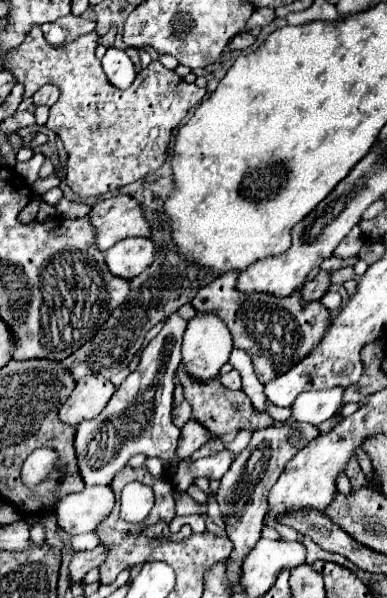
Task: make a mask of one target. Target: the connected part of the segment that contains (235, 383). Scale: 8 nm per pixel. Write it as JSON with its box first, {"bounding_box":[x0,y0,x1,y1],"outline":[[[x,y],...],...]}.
{"bounding_box":[220,370,240,390],"outline":[[[236,370],[222,374],[220,384],[224,384],[224,388],[230,388],[230,390],[240,390],[240,374]]]}

